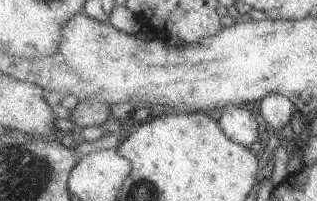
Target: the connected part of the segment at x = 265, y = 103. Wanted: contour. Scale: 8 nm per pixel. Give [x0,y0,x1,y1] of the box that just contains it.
[258,93,296,133]

